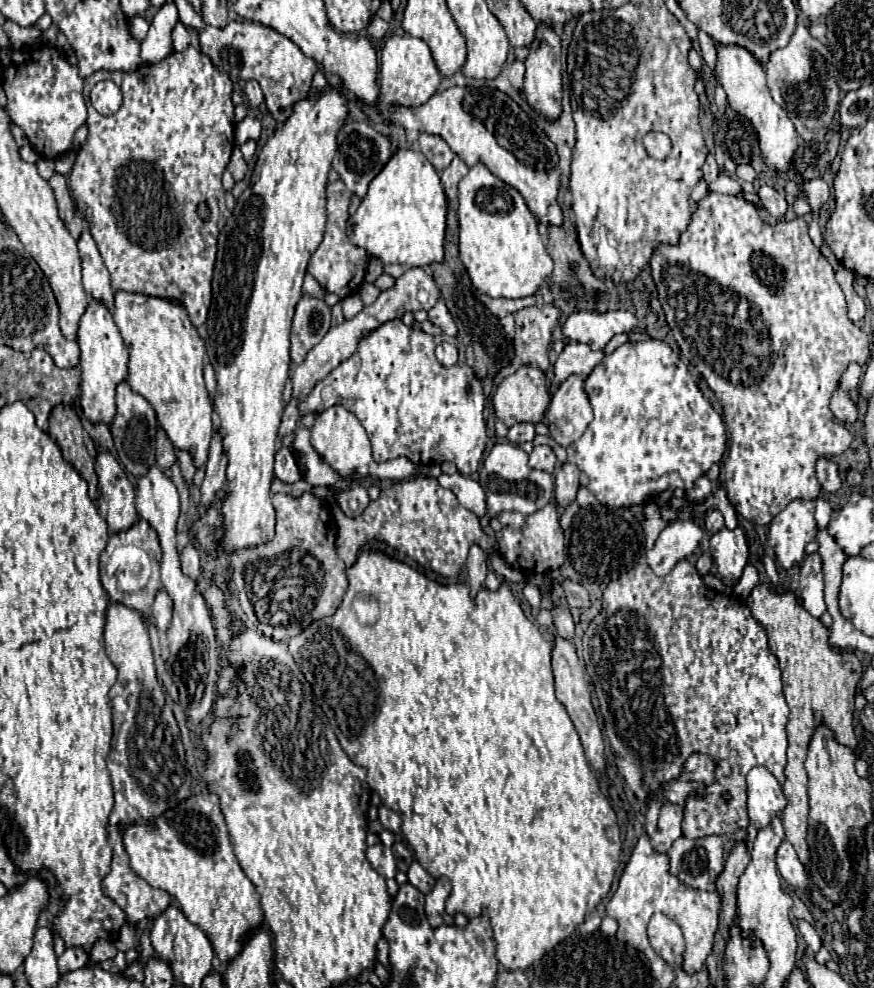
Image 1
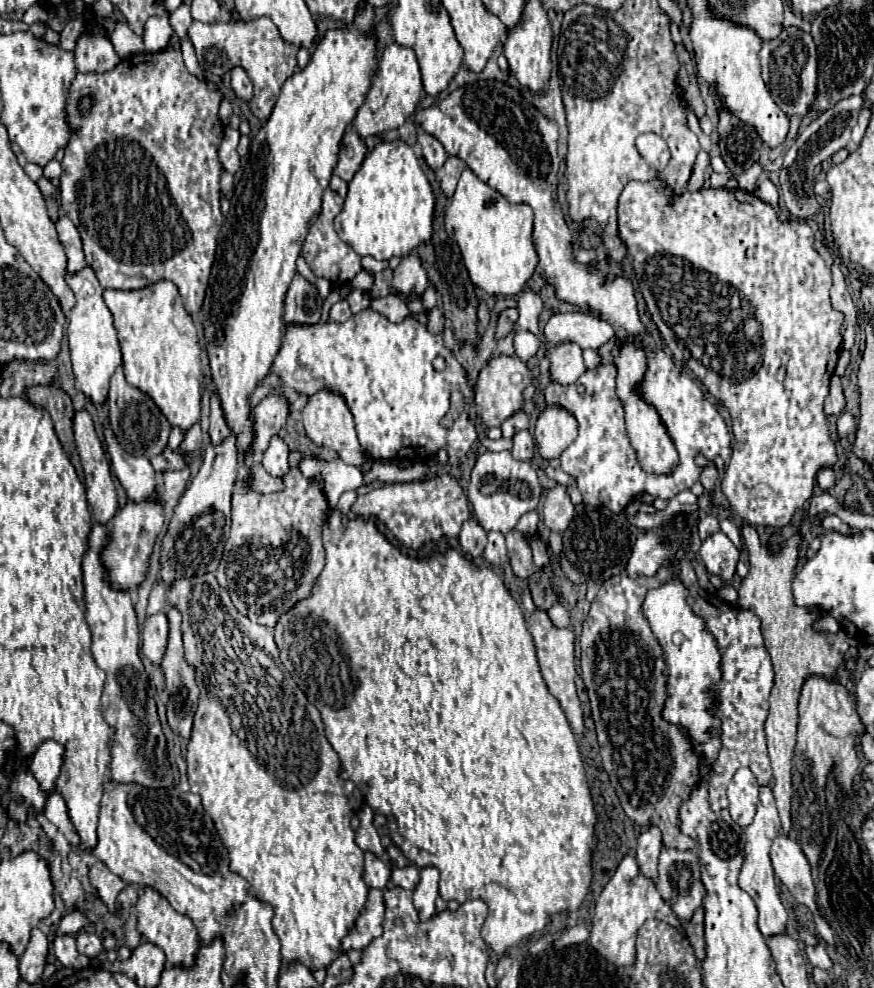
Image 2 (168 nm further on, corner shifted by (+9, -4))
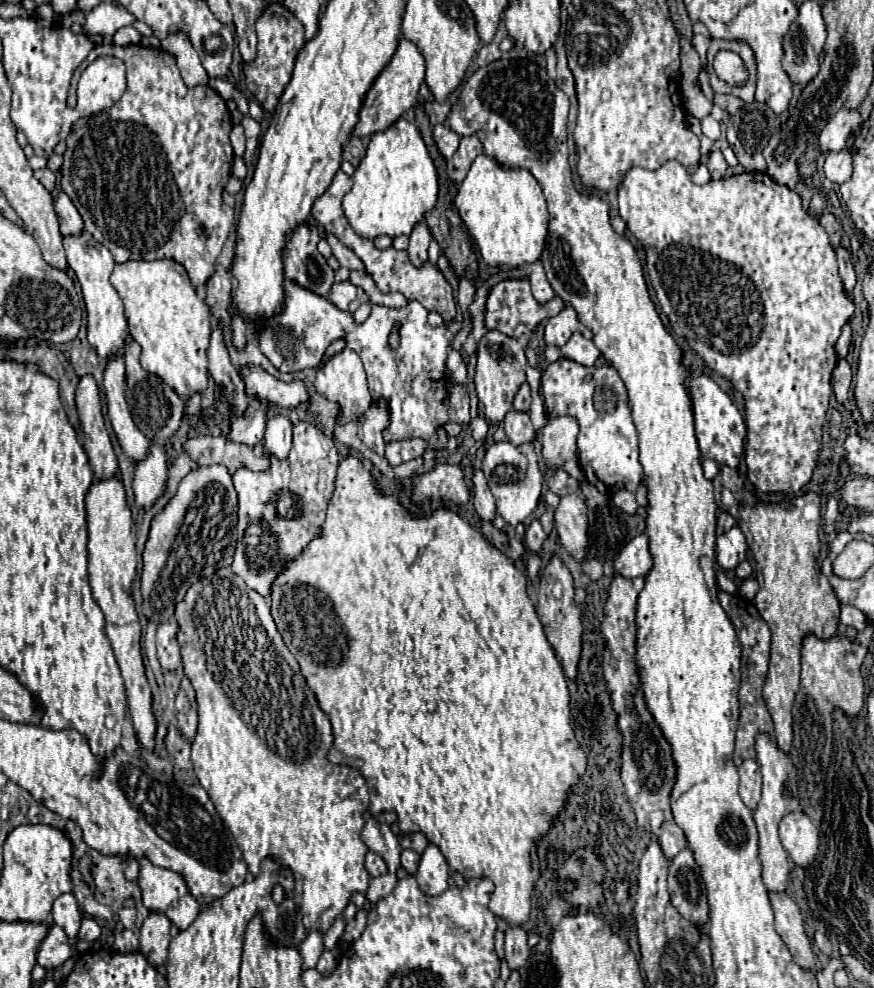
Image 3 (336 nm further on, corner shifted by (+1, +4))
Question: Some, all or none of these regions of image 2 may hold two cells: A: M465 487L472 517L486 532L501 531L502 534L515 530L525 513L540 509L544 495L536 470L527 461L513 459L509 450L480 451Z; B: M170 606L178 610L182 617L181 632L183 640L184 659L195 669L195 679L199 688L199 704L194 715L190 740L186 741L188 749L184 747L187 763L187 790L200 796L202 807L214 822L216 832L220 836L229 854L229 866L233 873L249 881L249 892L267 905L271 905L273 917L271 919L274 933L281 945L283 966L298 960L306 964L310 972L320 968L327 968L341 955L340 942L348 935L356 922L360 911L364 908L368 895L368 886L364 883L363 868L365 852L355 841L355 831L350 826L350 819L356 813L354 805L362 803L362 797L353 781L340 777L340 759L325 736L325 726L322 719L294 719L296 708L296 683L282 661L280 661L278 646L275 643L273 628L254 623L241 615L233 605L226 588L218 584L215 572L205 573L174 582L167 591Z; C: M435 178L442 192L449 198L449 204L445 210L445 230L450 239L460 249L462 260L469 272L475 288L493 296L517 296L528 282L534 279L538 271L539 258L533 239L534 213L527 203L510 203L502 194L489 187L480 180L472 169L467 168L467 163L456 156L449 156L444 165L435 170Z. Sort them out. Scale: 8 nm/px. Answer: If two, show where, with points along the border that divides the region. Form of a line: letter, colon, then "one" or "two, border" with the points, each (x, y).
A: one
B: one
C: two, border (467, 168), (460, 174), (450, 198)

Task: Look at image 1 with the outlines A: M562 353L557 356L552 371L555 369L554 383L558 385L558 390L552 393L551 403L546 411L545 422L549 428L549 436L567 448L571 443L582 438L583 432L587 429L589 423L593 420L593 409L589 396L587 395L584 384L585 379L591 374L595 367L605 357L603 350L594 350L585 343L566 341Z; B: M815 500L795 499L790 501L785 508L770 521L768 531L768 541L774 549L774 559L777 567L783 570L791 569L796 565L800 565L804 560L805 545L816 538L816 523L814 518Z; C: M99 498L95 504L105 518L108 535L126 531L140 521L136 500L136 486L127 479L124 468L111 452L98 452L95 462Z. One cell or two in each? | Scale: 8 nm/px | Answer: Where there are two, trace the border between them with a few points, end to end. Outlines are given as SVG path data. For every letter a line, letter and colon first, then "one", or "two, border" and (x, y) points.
A: two, border (585, 377), (574, 373), (558, 385)
B: one
C: one

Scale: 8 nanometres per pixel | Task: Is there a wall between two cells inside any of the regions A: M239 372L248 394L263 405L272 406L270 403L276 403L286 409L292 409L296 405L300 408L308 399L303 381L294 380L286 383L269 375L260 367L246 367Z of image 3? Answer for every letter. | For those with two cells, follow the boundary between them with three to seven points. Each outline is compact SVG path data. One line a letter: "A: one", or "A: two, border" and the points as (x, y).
A: one

